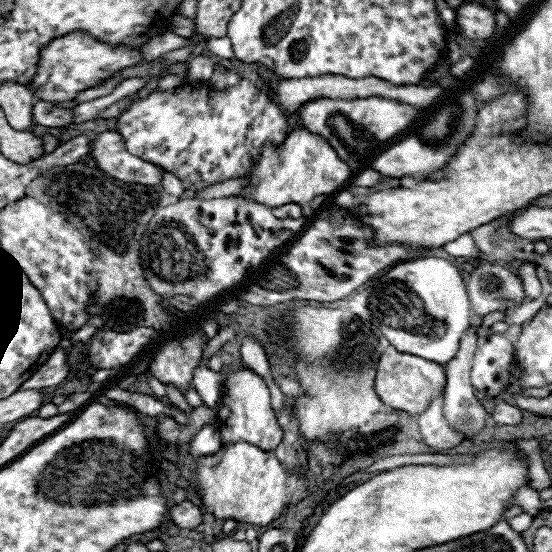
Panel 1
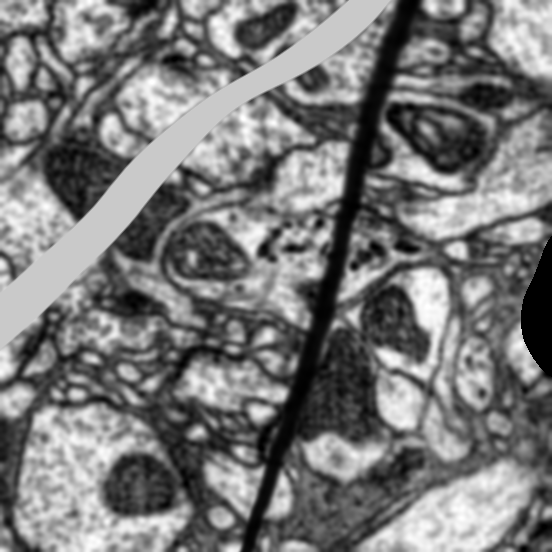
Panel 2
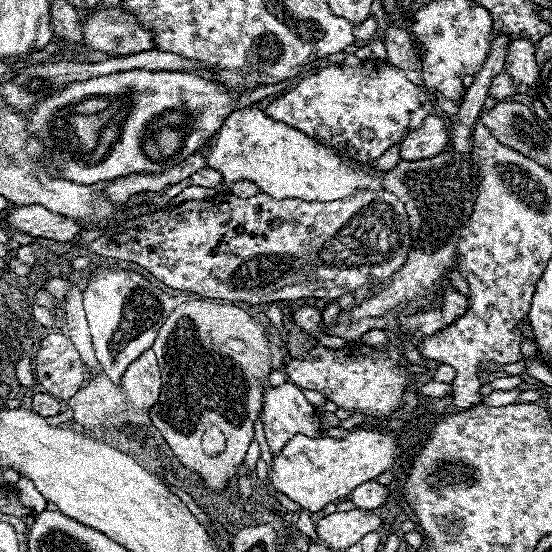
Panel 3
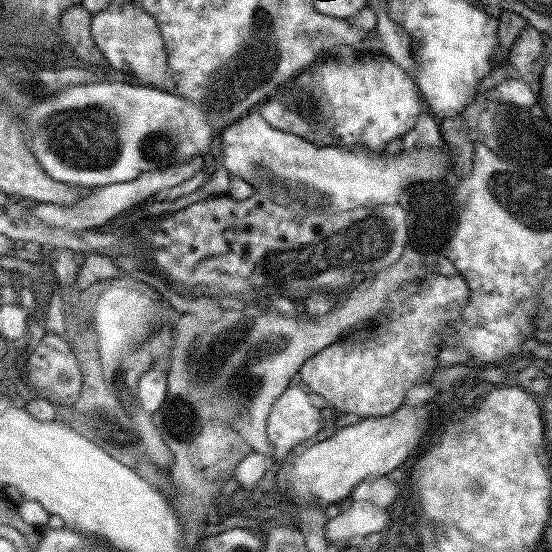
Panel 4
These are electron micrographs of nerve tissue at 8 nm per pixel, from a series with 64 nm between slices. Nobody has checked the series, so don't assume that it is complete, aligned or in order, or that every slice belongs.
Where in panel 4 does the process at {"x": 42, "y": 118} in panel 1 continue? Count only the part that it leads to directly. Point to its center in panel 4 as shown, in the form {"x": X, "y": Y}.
{"x": 516, "y": 91}

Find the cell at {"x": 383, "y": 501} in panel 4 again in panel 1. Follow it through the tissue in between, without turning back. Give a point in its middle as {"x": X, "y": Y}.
{"x": 187, "y": 515}

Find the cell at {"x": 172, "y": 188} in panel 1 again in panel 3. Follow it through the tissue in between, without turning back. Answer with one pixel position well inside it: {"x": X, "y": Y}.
{"x": 384, "y": 163}

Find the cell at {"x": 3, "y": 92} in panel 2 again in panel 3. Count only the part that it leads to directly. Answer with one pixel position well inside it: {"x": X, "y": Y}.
{"x": 511, "y": 124}

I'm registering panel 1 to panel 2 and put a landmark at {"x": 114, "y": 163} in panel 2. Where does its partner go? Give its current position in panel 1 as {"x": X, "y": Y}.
{"x": 118, "y": 182}

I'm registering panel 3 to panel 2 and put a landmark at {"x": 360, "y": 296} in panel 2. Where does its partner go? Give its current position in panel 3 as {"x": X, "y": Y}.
{"x": 169, "y": 287}

